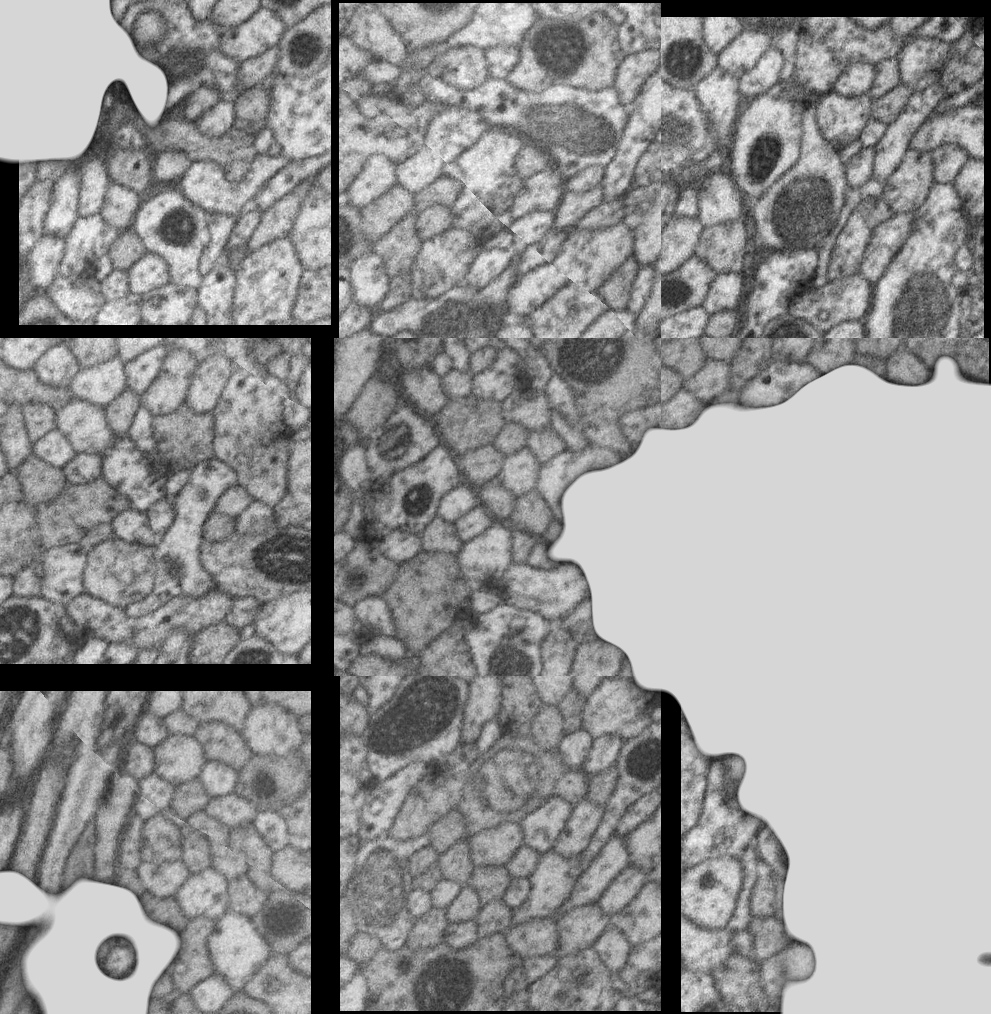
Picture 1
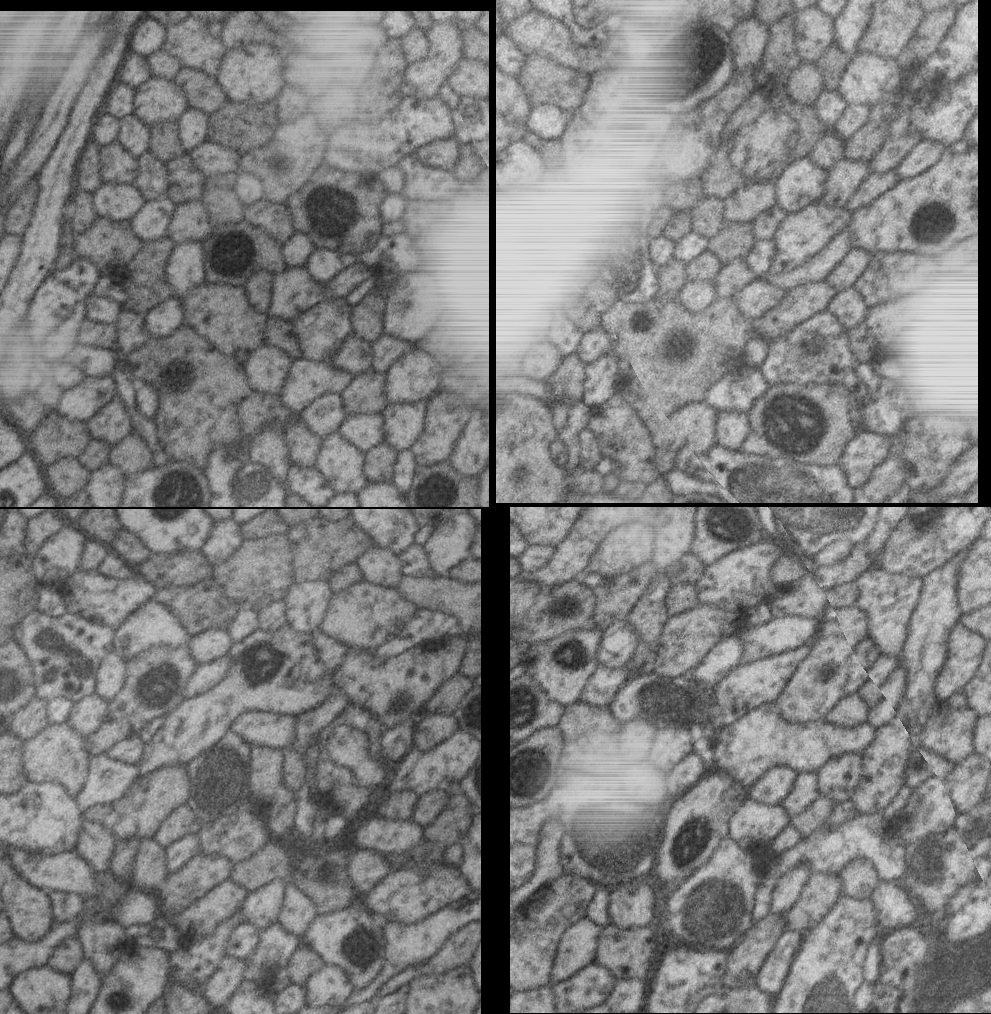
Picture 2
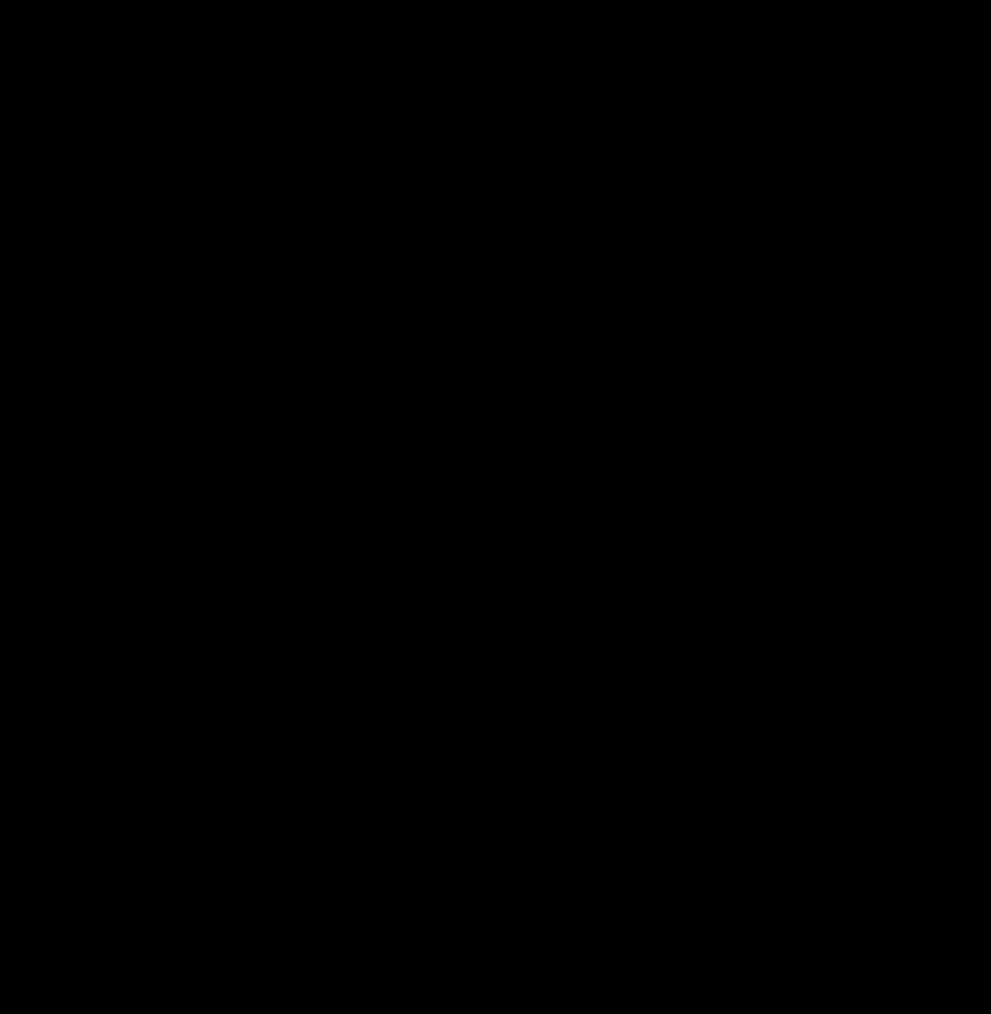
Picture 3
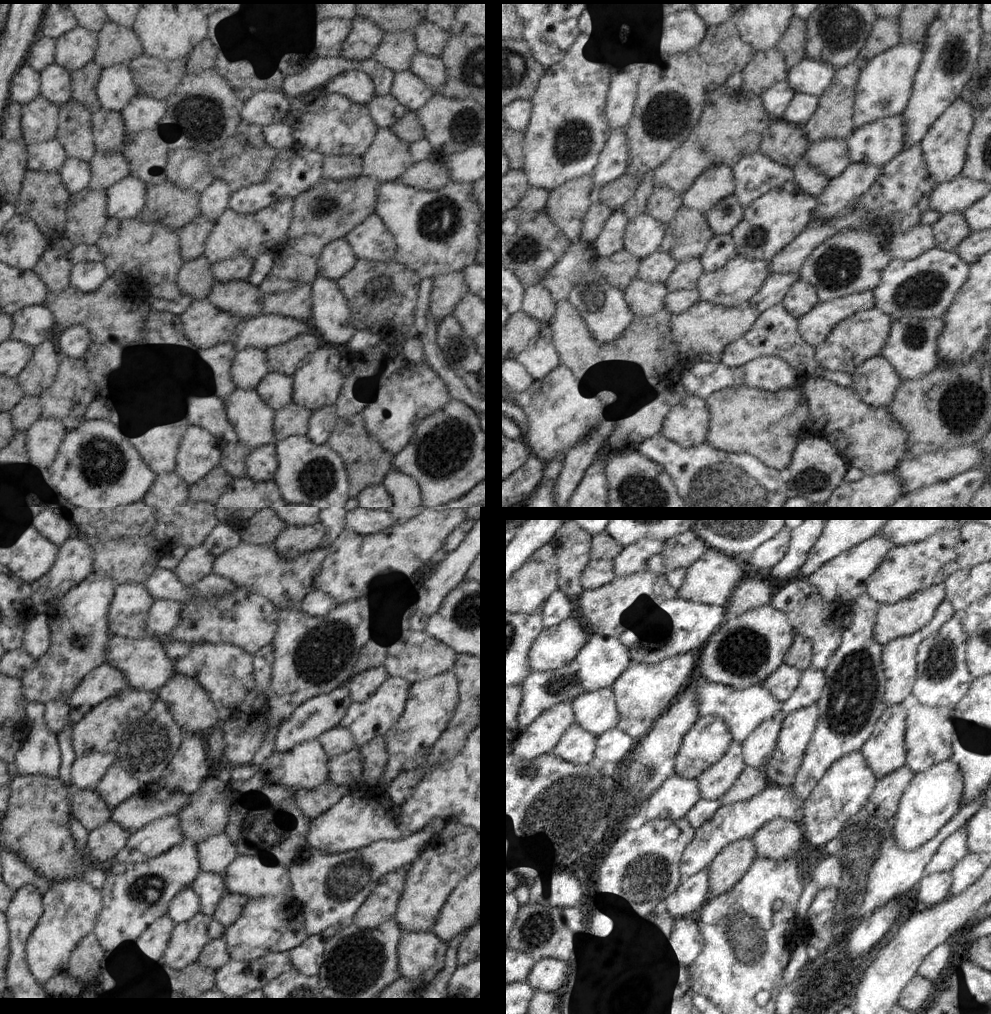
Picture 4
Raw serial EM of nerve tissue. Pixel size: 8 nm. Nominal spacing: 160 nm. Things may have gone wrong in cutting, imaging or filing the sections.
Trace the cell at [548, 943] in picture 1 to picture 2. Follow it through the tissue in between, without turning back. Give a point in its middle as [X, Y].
[759, 296]

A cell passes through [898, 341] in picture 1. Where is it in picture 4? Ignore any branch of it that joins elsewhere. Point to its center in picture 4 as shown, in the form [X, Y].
[398, 16]

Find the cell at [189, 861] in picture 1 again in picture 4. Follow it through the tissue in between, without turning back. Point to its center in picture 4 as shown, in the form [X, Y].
[75, 128]

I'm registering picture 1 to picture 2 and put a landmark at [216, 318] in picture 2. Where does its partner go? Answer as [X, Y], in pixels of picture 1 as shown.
[274, 983]

